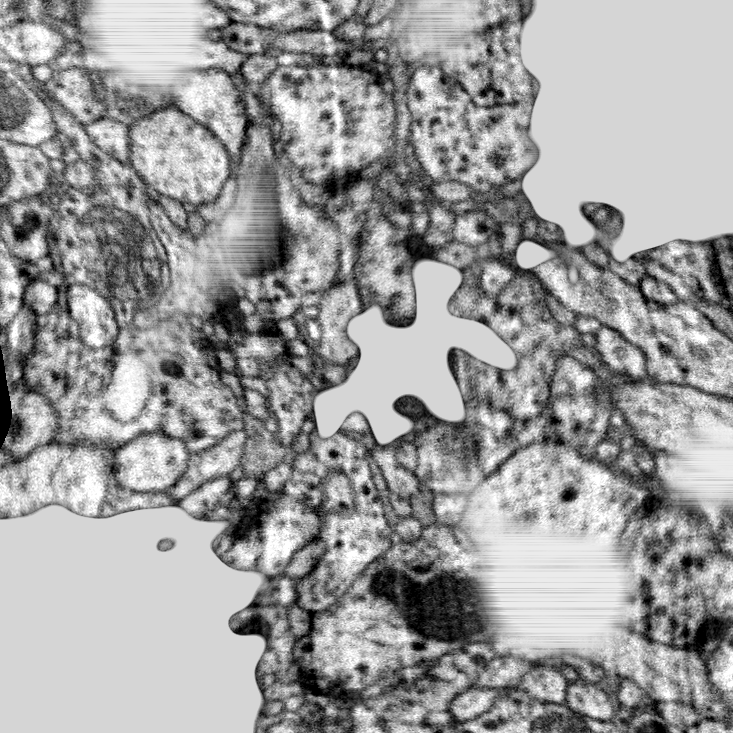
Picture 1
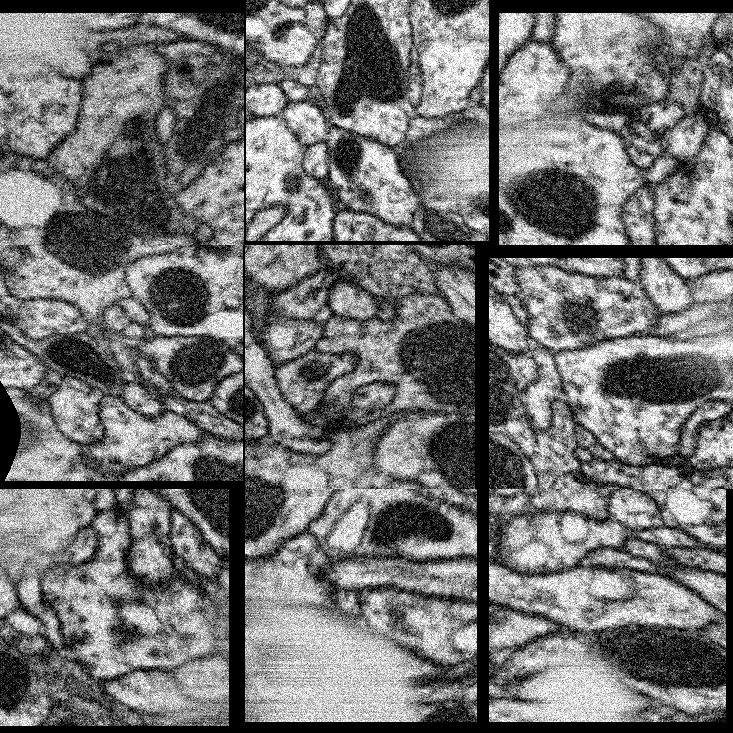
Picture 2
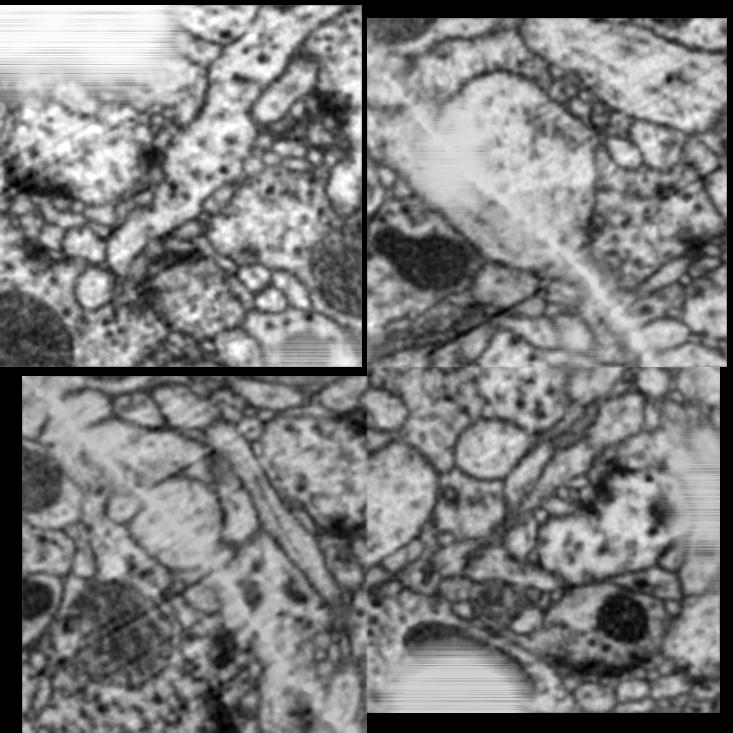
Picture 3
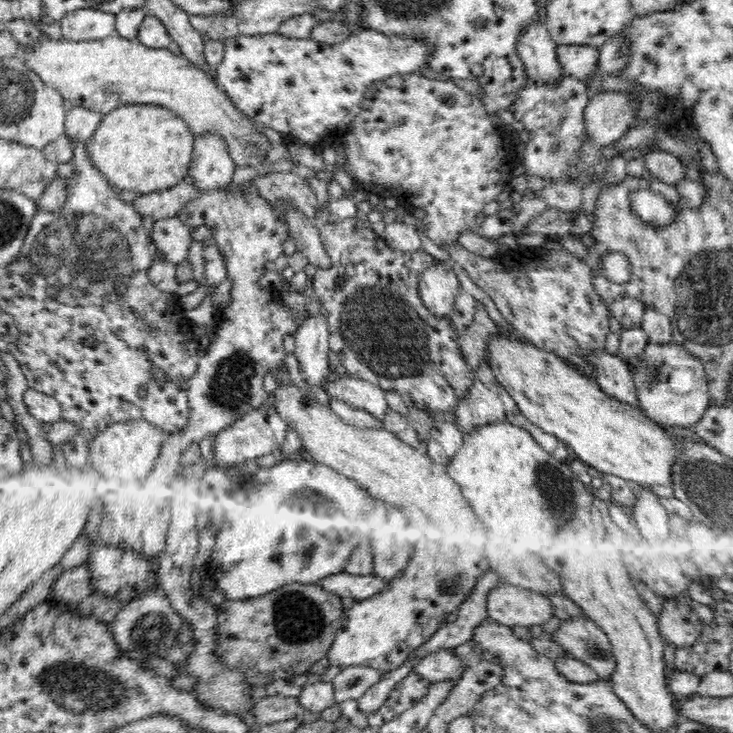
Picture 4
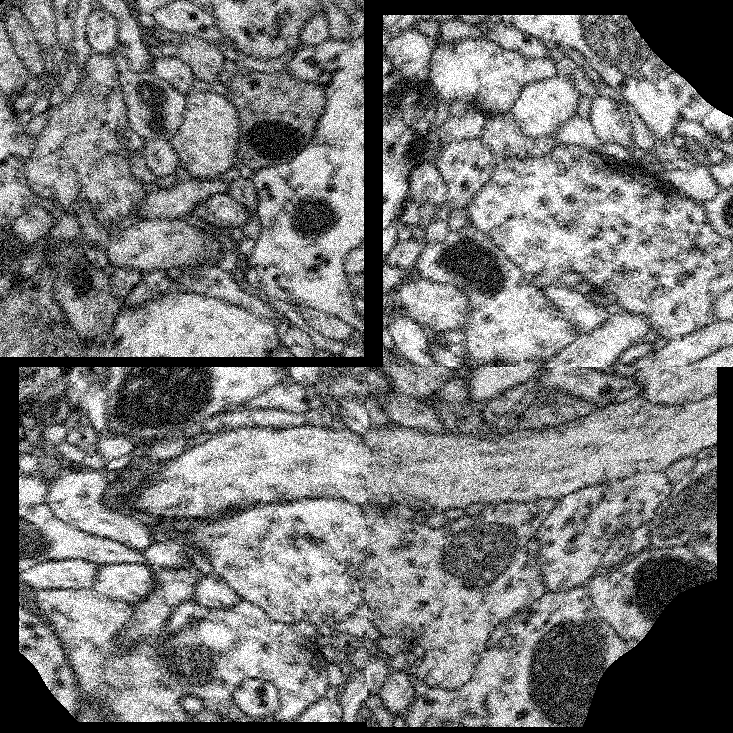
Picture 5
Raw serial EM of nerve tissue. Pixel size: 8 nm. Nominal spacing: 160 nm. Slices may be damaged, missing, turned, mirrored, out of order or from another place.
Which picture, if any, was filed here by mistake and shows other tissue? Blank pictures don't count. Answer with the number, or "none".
2

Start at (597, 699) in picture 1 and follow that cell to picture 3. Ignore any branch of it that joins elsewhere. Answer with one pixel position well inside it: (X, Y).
(574, 337)

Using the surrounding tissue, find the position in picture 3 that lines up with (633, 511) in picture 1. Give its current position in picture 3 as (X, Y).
(602, 159)

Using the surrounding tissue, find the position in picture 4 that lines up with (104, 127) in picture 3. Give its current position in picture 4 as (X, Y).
(472, 140)

